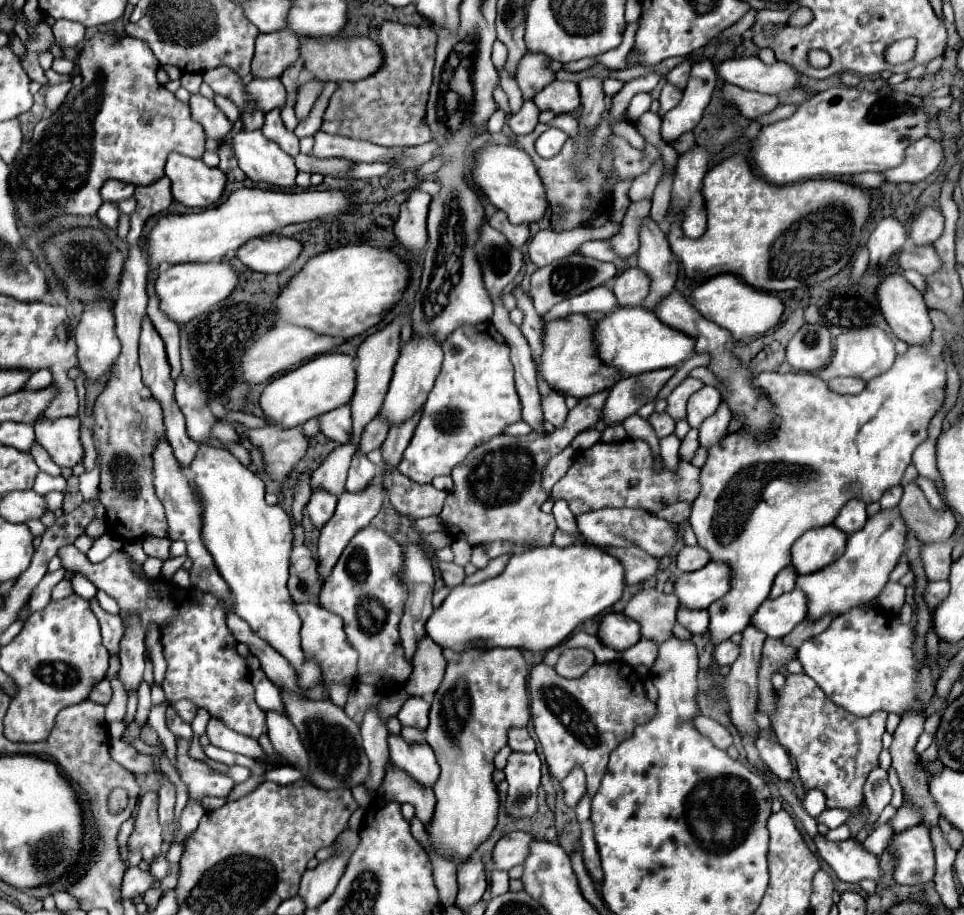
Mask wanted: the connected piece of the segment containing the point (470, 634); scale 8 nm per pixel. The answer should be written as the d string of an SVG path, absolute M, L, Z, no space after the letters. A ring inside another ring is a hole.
M576 542L568 548L540 546L508 560L502 574L480 584L454 586L426 622L426 634L456 652L468 642L476 646L524 648L546 652L572 630L598 616L622 598L624 566L604 548Z

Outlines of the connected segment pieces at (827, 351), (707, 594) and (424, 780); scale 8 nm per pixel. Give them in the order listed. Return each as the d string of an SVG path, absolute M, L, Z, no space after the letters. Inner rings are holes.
M804 324L786 346L786 360L802 372L816 372L832 356L832 336L826 326Z
M708 562L696 572L686 572L674 578L674 594L680 608L700 610L730 590L730 568L726 564Z
M388 736L390 762L404 770L412 780L426 788L434 788L438 780L438 764L432 748L424 744L408 744L402 736Z

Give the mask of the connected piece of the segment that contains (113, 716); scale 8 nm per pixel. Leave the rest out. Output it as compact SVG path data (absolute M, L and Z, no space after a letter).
M115 676L111 681L111 687L114 688L114 700L106 706L106 722L120 722L126 714L126 694L124 694L124 687L118 676Z

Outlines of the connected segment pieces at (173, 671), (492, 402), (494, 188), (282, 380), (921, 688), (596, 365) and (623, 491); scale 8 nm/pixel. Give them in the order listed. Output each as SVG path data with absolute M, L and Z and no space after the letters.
M68 544L60 548L58 556L64 562L66 570L86 576L98 590L104 590L120 604L120 618L128 620L130 616L140 616L144 630L148 632L154 624L162 634L164 658L168 662L166 680L162 690L166 692L168 702L190 700L196 708L208 710L212 718L222 720L228 728L242 732L244 736L260 738L268 732L264 724L264 710L254 702L254 686L248 680L250 670L246 658L236 650L236 638L226 626L226 616L234 610L226 602L220 602L210 592L190 588L174 588L160 578L140 576L132 568L132 558L126 552L112 552L104 562L94 564L82 554L76 546Z
M492 322L464 324L442 344L444 362L432 392L424 404L422 418L404 450L398 470L418 484L450 474L456 464L468 458L472 448L502 434L510 424L520 422L522 406L514 388L514 366L506 340L492 328Z
M488 146L480 150L474 156L472 162L472 182L484 192L484 196L494 204L498 210L504 210L508 214L508 220L512 224L532 224L538 222L546 210L546 190L544 182L540 180L540 174L536 172L536 166L532 164L530 156L516 148L516 146Z
M320 354L306 364L284 372L270 384L266 384L262 396L260 396L260 408L264 412L264 418L270 424L292 428L298 424L304 424L306 420L326 414L328 410L334 410L346 402L350 402L354 394L354 382L356 372L352 368L352 358L346 354Z
M852 608L832 620L828 630L804 642L798 660L804 672L824 690L824 694L854 716L870 716L876 710L902 714L918 706L926 708L934 694L930 668L914 668L912 656L914 628L900 624L896 614L884 610Z
M570 314L566 318L556 318L542 324L542 354L538 358L538 372L542 378L564 396L584 398L596 394L604 388L614 386L620 380L620 372L604 366L596 358L592 342L592 324L582 314Z
M626 438L622 442L598 442L592 448L576 454L572 468L552 488L552 498L564 498L574 516L600 508L642 508L660 512L678 502L694 502L700 492L700 468L680 460L678 470L654 470L654 454L648 442Z

